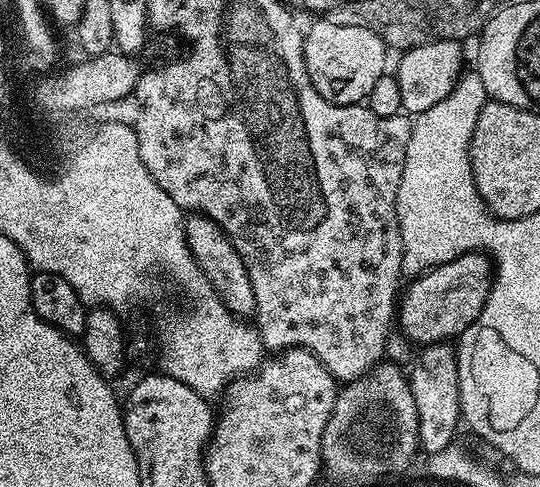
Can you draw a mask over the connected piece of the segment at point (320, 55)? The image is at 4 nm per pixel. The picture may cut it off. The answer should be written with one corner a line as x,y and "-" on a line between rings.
315,20
311,29
304,33
304,63
310,76
312,87
324,95
326,101
334,105
357,105
370,96
376,79
387,72
386,54
388,48
380,35
365,27
344,27
324,20

